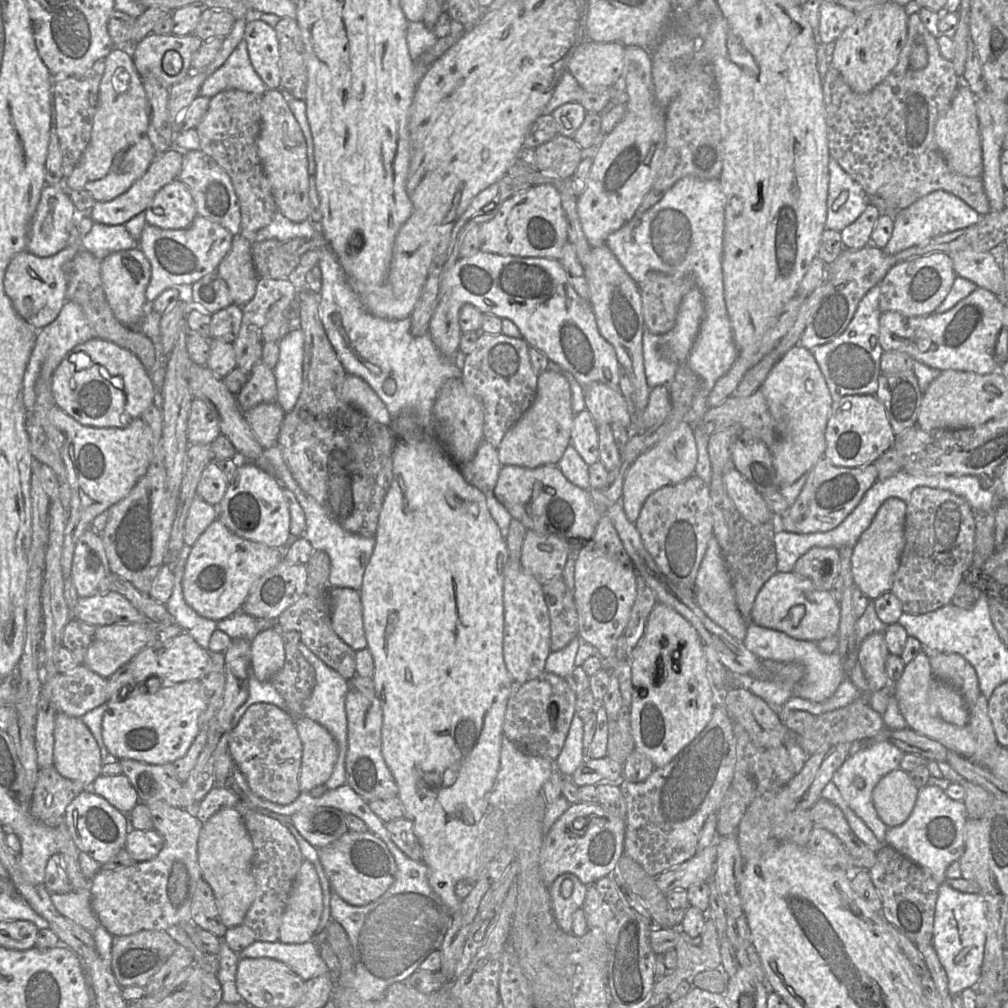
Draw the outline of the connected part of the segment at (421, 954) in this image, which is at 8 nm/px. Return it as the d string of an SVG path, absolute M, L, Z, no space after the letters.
M236 766L233 768L233 776L242 790L241 799L249 809L266 809L292 816L304 809L336 808L359 817L368 826L368 831L378 836L388 847L396 863L396 878L381 897L365 906L353 906L331 890L331 919L341 924L347 933L353 959L353 984L363 1000L381 999L391 984L407 980L428 955L440 949L450 927L452 913L431 888L427 866L423 862L410 859L395 845L386 829L386 823L371 811L368 803L348 784L327 790L318 798L310 796L308 792L301 792L292 803L279 805L255 795Z

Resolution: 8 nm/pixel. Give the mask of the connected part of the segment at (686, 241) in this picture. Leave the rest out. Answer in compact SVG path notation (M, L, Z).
M687 176L678 180L656 204L636 214L606 240L607 247L638 285L648 272L657 271L668 275L690 275L695 280L695 287L701 290L705 306L704 317L687 358L691 369L702 378L701 387L695 396L700 396L706 389L712 390L739 355L724 300L722 259L725 206L726 197L719 180L701 180Z

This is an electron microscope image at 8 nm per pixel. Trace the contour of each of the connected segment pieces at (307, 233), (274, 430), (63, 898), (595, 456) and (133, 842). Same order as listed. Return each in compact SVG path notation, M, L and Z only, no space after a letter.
M277 210L272 221L257 232L256 241L277 239L286 242L296 237L318 237L318 227L310 220L293 222Z
M278 402L259 404L243 414L257 442L264 450L278 444L286 415Z
M76 889L68 893L51 893L50 900L55 909L88 932L93 933L100 925L92 909L90 890Z
M586 408L574 416L572 444L587 465L599 460L598 425Z
M133 829L127 833L124 849L137 862L153 859L162 849L164 838L153 830Z

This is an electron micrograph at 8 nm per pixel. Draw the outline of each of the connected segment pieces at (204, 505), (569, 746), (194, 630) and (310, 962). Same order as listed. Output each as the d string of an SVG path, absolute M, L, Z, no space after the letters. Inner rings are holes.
M196 496L189 508L184 526L184 543L192 547L208 526L218 519L218 507Z
M575 715L564 746L554 762L555 769L562 775L568 775L571 778L575 770L584 762L583 734L584 721Z
M175 583L171 597L165 604L185 633L189 634L202 648L209 649L211 635L217 629L217 621L195 612L183 596L182 583Z
M314 940L301 944L280 941L254 941L238 954L239 958L271 958L287 965L305 982L324 974L332 974L322 959Z

